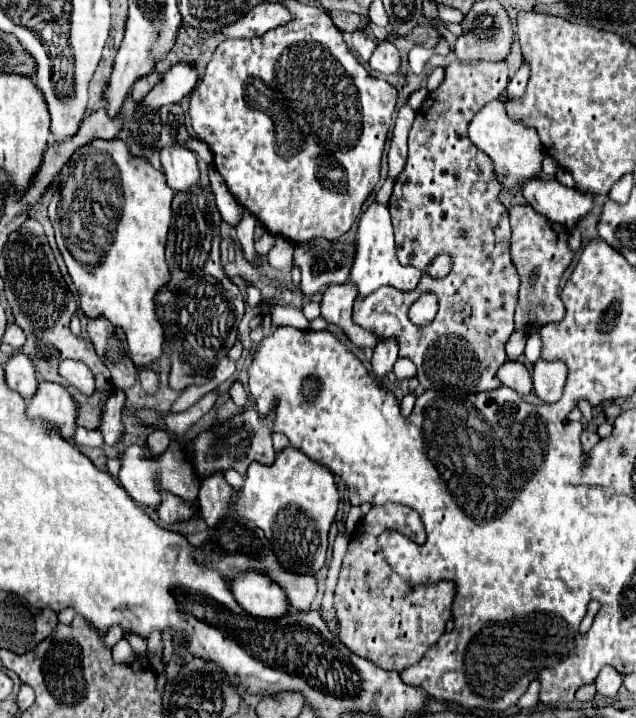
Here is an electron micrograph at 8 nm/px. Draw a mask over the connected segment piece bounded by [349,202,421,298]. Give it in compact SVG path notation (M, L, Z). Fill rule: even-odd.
M373 202L365 214L361 216L359 228L357 228L357 254L355 254L355 262L351 268L351 280L357 282L359 288L359 298L365 294L371 294L373 290L377 290L379 286L393 286L397 290L411 290L417 286L417 282L421 280L421 272L417 268L411 266L401 266L397 262L395 256L395 242L393 242L393 226L391 226L391 218L389 218L389 210L385 204Z

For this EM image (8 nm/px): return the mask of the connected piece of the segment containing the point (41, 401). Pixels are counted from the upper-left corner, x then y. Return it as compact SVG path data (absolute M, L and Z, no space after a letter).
M53 382L39 384L37 394L27 404L27 416L45 424L55 424L61 434L69 438L73 438L77 428L77 404L61 384Z

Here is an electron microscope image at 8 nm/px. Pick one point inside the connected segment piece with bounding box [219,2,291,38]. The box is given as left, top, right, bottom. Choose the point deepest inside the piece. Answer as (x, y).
(267, 15)

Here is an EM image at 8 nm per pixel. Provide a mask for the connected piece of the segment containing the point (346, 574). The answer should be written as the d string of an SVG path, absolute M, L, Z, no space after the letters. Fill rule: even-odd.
M403 504L373 506L369 514L361 518L351 536L335 588L335 608L339 616L339 636L345 646L359 656L377 662L377 666L385 670L401 672L409 664L419 662L445 632L445 624L451 618L455 584L445 580L429 586L417 586L413 582L405 582L399 574L389 574L389 564L377 546L377 538L385 530L407 534L409 540L425 544L425 528L413 508Z

